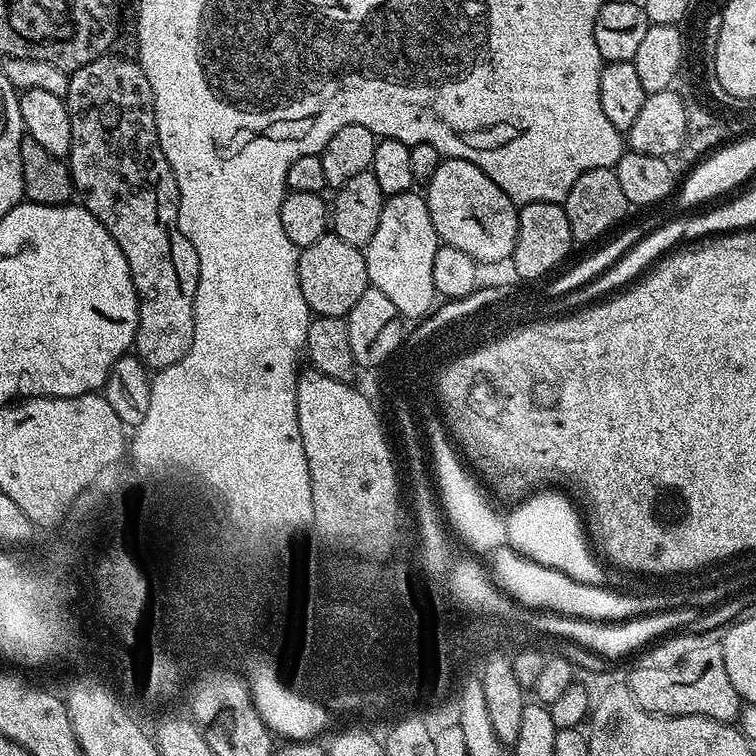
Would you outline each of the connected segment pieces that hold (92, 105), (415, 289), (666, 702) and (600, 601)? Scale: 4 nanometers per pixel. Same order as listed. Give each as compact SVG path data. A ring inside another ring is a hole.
M105 54L99 56L94 62L86 62L86 66L82 66L76 72L71 73L68 77L68 95L66 103L68 105L68 117L70 118L70 134L72 141L70 142L70 150L66 157L68 171L70 173L71 183L74 185L75 191L78 193L79 199L82 201L83 207L90 210L90 214L94 214L94 218L98 218L98 222L102 222L102 226L106 226L106 230L110 230L110 234L114 238L114 242L118 242L118 246L122 250L122 254L126 254L128 265L130 266L130 274L132 281L136 287L136 297L140 303L140 317L138 318L138 326L136 327L136 339L134 341L135 355L139 356L140 361L144 363L145 368L149 370L159 370L161 368L169 368L174 366L174 362L178 362L190 350L190 342L194 338L194 294L198 290L198 254L194 254L194 246L190 246L190 242L186 242L186 238L182 234L182 230L178 230L178 186L174 174L170 170L170 162L166 162L166 154L162 154L162 146L158 142L158 130L156 129L156 119L154 118L154 98L150 90L150 82L146 82L146 74L141 70L139 63L135 59L127 60L124 56L112 56L113 54Z
M403 192L385 199L378 230L374 230L374 238L363 249L369 285L382 290L398 306L401 317L412 322L427 317L437 303L434 254L441 246L440 235L434 230L434 222L430 222L428 201L418 192Z
M720 645L709 646L704 650L691 651L690 654L686 655L686 658L681 658L678 662L670 668L664 668L663 671L660 669L649 669L649 672L637 673L635 675L627 673L626 683L628 689L632 691L632 696L638 702L638 706L642 706L647 712L654 712L658 716L705 716L711 720L717 720L723 724L732 724L733 722L739 721L740 710L742 707L742 701L738 690L734 690L734 682L730 682L730 674L726 674L726 662L722 658L722 650Z
M496 548L486 556L486 565L497 587L512 597L522 607L542 612L556 612L558 615L576 616L592 621L624 621L640 616L658 615L671 612L677 607L675 591L644 592L641 596L623 596L620 592L611 592L608 586L583 585L550 566L540 565L512 548Z

